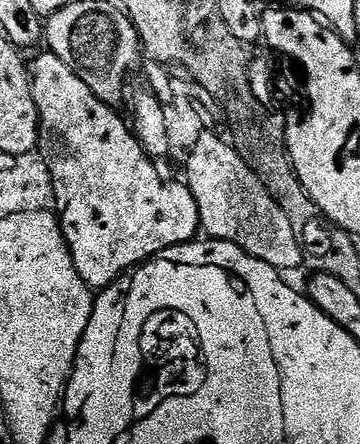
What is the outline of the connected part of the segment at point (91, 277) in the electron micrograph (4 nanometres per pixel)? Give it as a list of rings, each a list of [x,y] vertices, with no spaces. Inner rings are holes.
[[[47,50],[41,52],[41,56],[34,57],[28,64],[28,80],[32,84],[34,106],[40,115],[38,151],[44,157],[46,166],[50,170],[50,178],[54,186],[54,198],[56,199],[54,211],[59,219],[60,228],[64,231],[64,240],[68,243],[68,249],[74,262],[74,270],[78,270],[82,282],[89,288],[103,290],[109,284],[113,284],[118,277],[123,276],[125,272],[131,272],[136,265],[158,255],[162,250],[173,248],[175,244],[186,244],[197,239],[198,233],[201,231],[198,206],[194,202],[194,194],[188,189],[187,183],[167,184],[160,177],[159,170],[152,165],[155,164],[153,157],[145,152],[143,145],[136,139],[133,129],[129,127],[126,120],[126,125],[124,125],[124,120],[116,113],[117,109],[115,107],[103,104],[90,90],[90,86],[86,86],[86,82],[82,82],[82,78],[78,78],[78,74],[74,74],[74,70],[70,70],[70,66],[66,66],[66,62],[62,62],[62,58],[58,58],[54,53]]]

